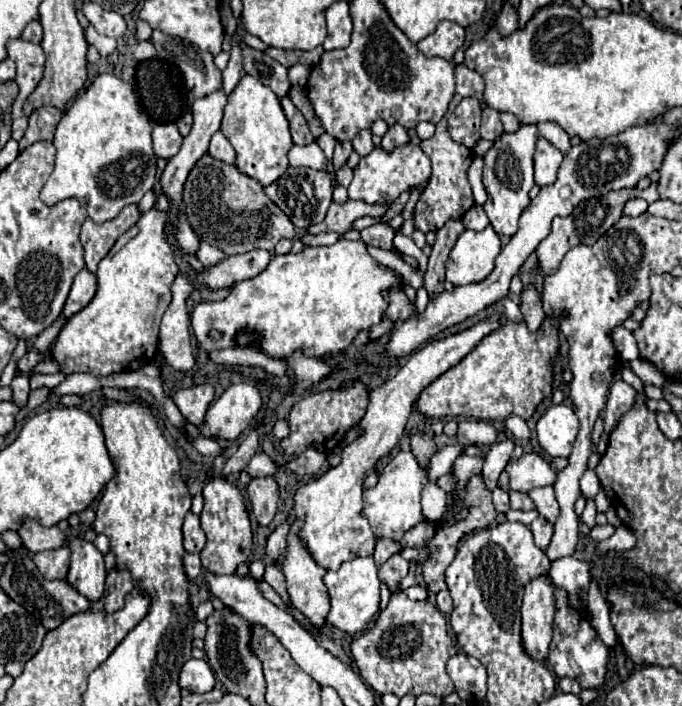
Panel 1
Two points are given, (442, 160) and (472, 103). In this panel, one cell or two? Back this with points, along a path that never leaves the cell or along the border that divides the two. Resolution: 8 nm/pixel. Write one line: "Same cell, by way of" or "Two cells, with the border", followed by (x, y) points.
Two cells, with the border (448, 114), (448, 131), (451, 135), (451, 138), (453, 138), (455, 142), (463, 144), (463, 146), (466, 146), (470, 151), (473, 152)

